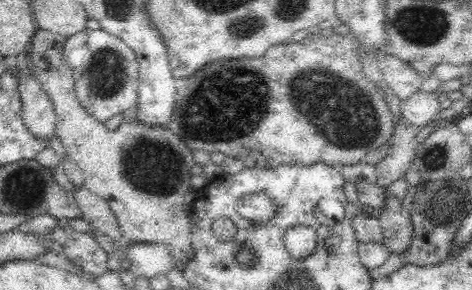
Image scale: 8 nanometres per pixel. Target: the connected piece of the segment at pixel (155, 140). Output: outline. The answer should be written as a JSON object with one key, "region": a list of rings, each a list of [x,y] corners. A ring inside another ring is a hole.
{"region":[[[37,30],[28,49],[30,71],[51,98],[55,110],[55,135],[83,174],[84,186],[109,204],[123,239],[131,244],[167,246],[183,272],[194,255],[188,216],[193,151],[166,127],[140,125],[133,120],[116,122],[113,129],[108,129],[87,113],[75,93],[71,66],[62,56],[65,40],[61,34]]]}

